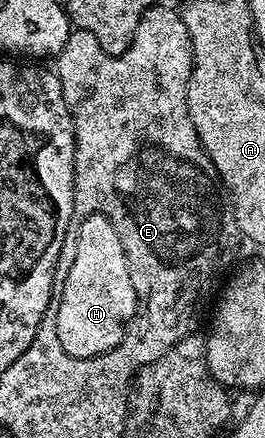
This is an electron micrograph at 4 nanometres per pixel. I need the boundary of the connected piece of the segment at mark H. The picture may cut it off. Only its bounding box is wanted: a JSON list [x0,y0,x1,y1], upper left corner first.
[54,215,137,357]

